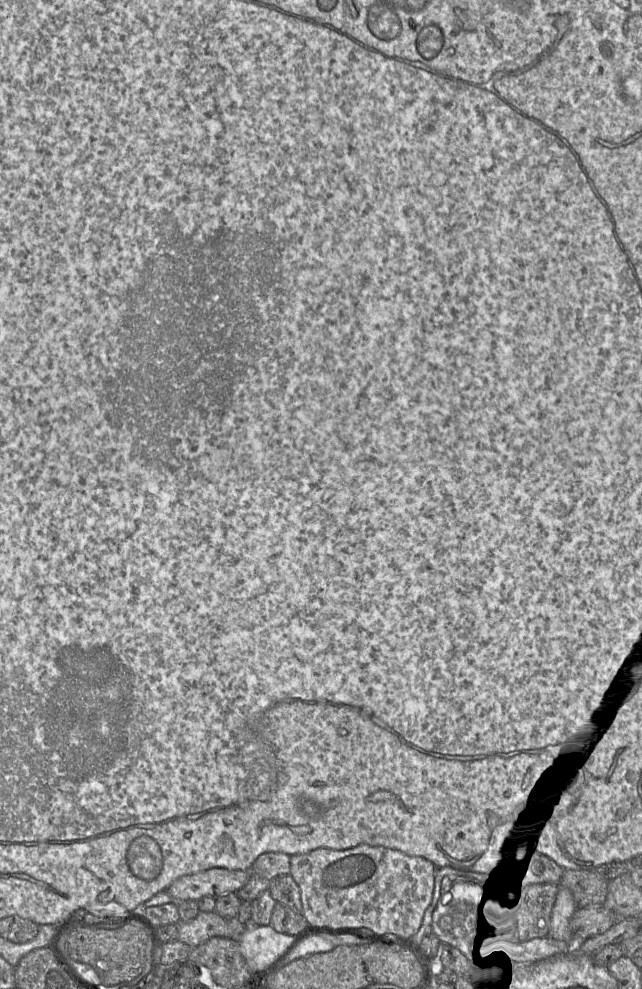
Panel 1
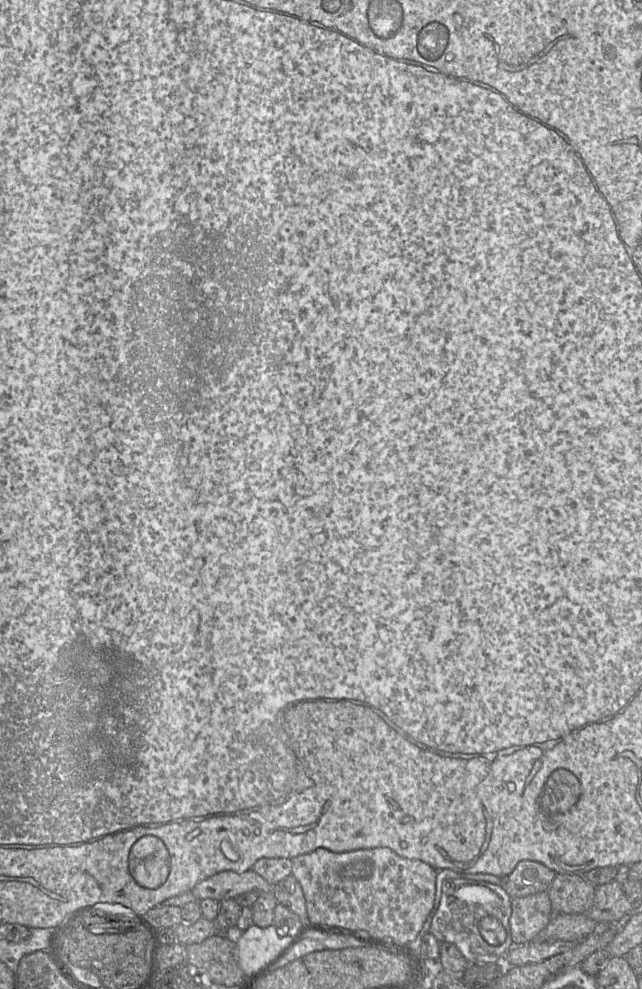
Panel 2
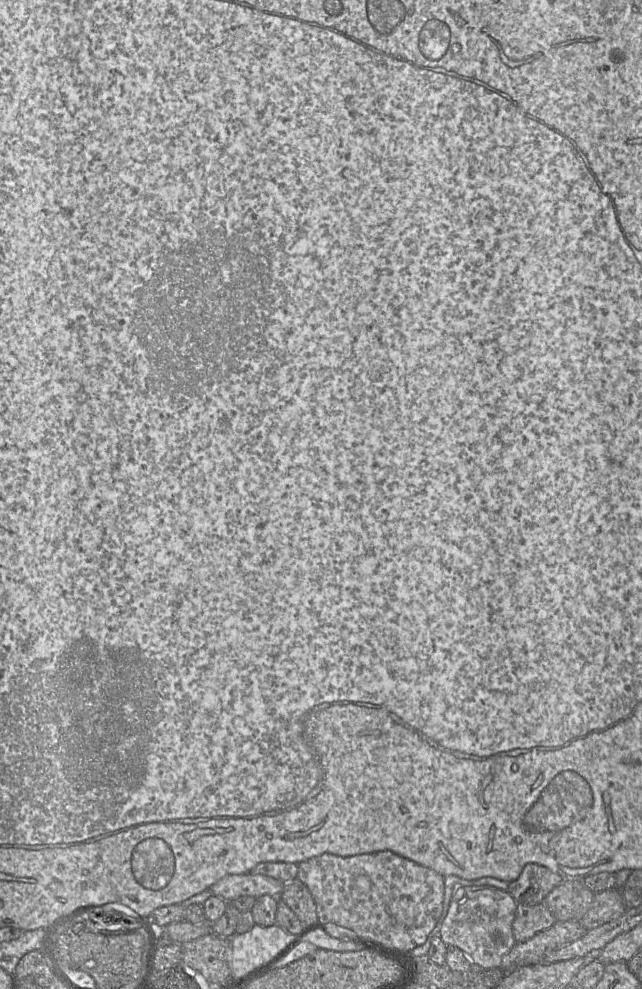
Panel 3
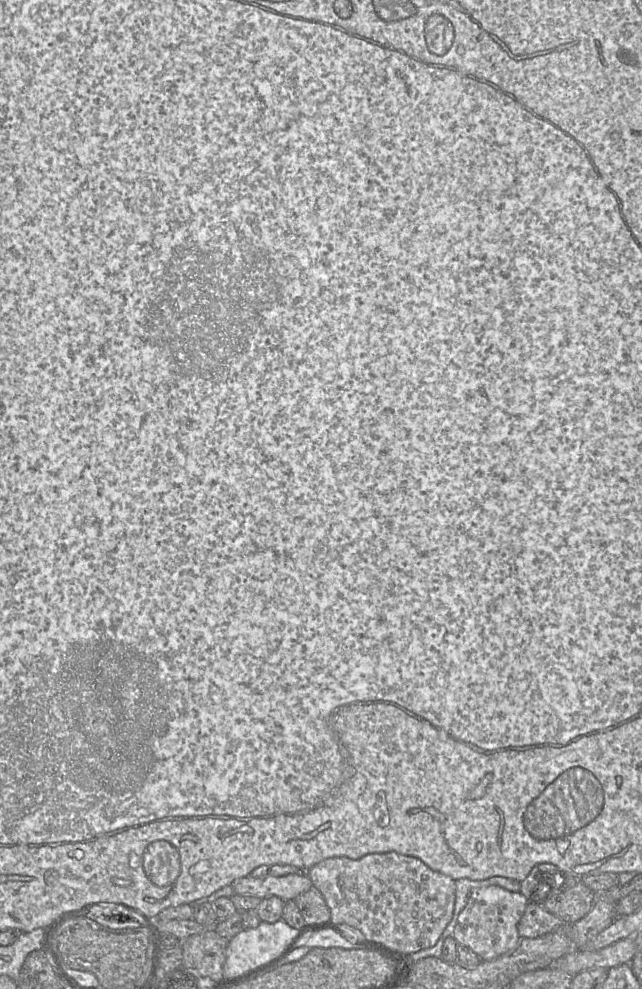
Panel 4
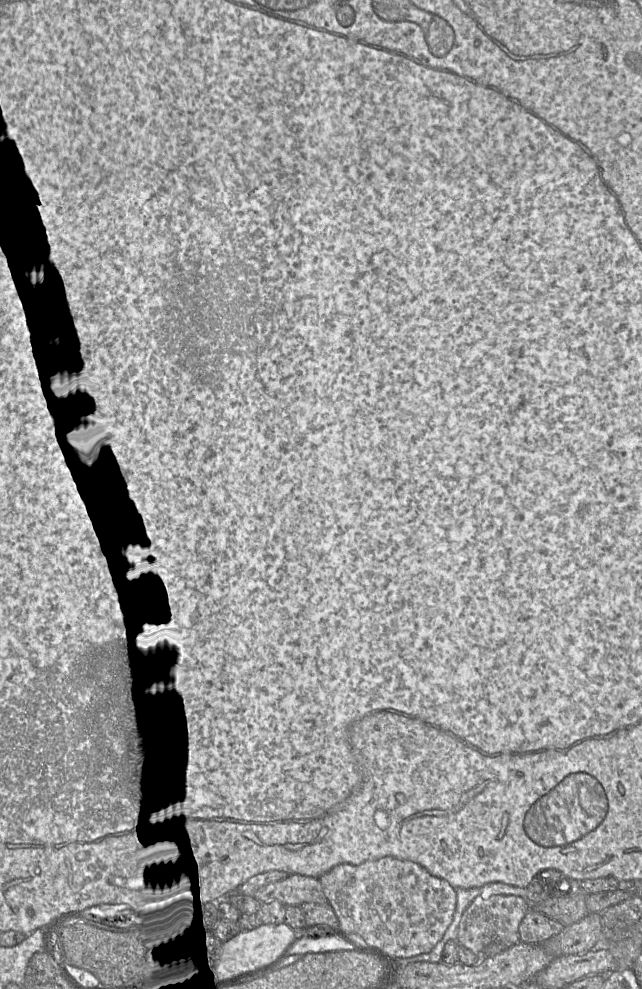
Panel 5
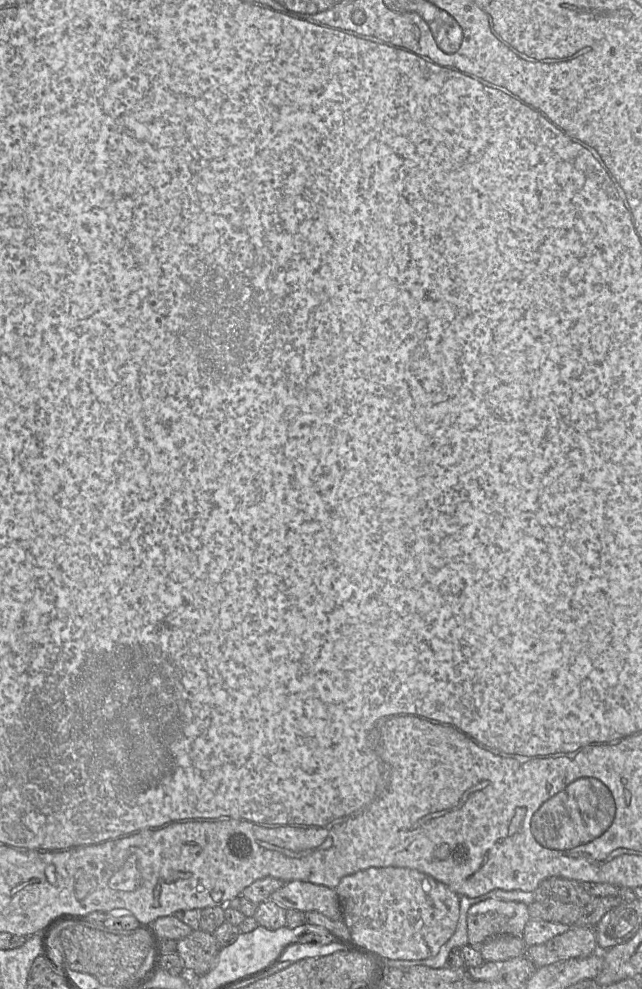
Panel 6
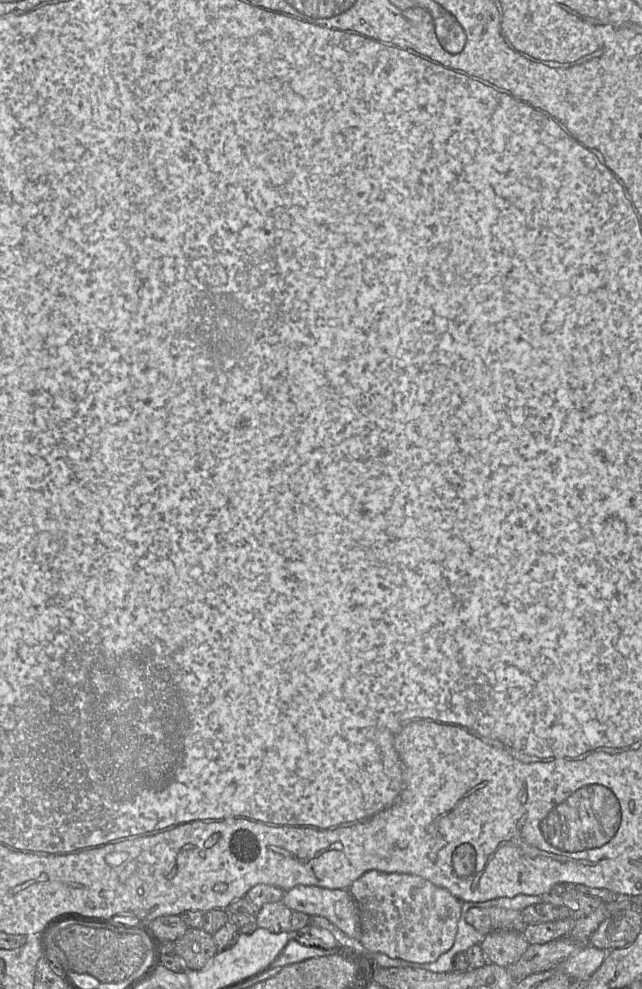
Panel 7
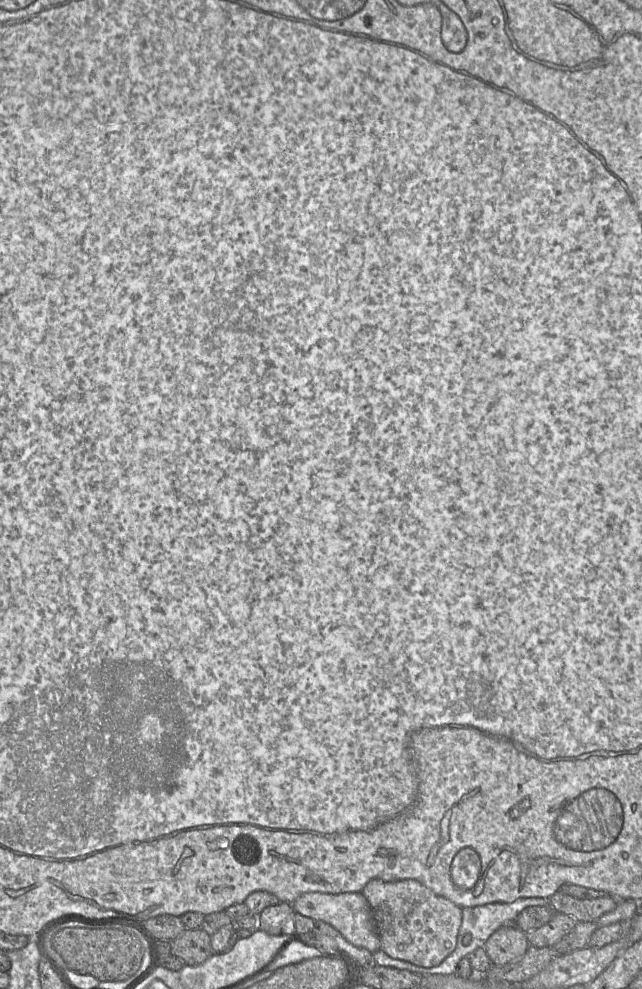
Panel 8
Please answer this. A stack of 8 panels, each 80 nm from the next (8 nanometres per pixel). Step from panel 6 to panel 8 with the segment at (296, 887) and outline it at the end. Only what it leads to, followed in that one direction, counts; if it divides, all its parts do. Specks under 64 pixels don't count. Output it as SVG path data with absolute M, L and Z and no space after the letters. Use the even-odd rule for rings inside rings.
M309 892L298 897L292 904L295 912L310 917L315 921L324 921L337 929L350 943L363 947L372 953L381 949L381 940L372 910L361 892L329 894Z

